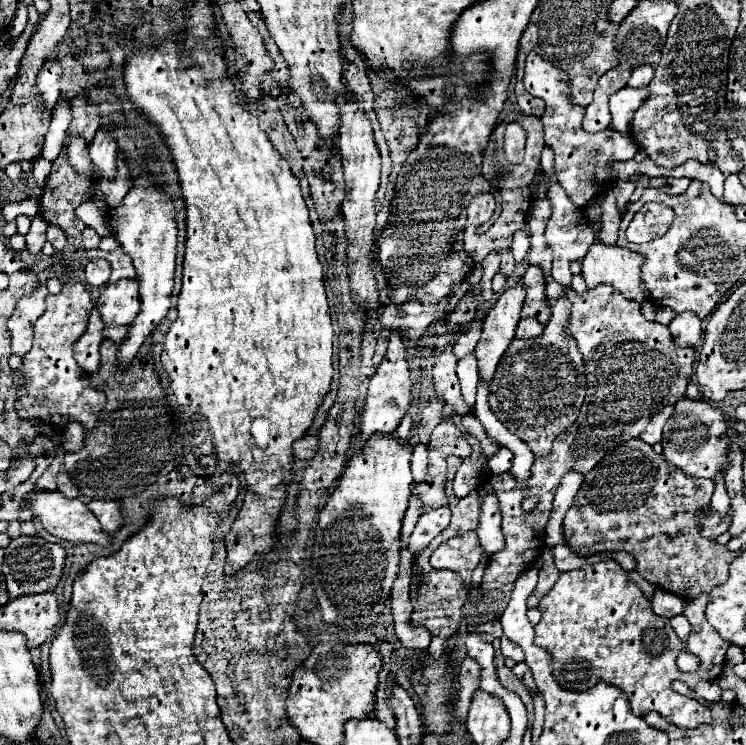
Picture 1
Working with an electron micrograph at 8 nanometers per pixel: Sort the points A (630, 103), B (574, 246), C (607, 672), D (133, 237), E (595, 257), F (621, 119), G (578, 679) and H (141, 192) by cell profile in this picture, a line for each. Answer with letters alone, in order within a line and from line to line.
A F
B
C G
D H
E

